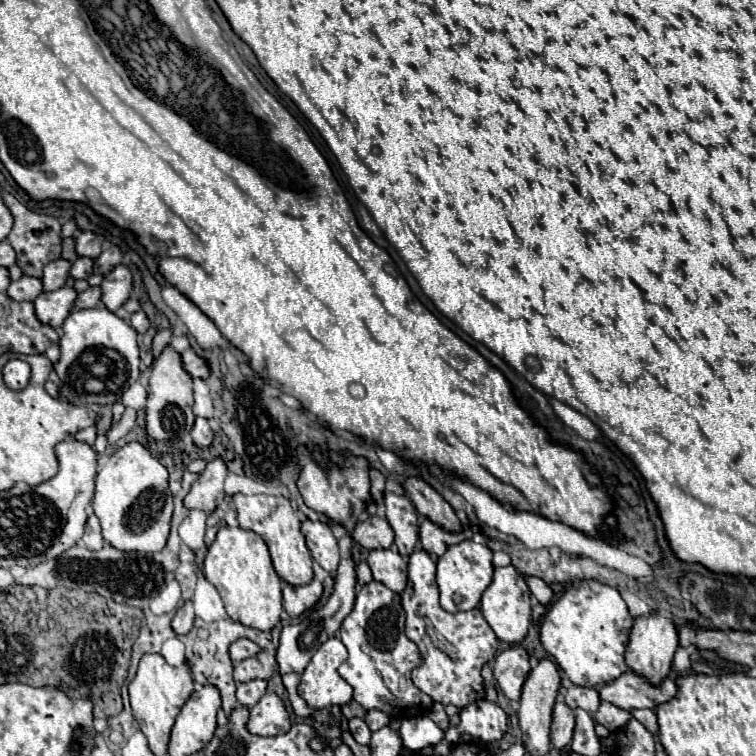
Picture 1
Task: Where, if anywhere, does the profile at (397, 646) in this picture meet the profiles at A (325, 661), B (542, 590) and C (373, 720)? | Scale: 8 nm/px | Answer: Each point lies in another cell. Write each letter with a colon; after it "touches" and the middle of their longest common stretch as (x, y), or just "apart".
A: touches (341, 664)
B: apart
C: touches (381, 710)

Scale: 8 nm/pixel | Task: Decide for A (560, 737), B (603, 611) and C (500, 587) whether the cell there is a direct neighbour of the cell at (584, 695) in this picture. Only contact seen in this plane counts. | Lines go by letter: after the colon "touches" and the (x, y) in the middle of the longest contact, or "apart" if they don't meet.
A: touches (567, 704)
B: touches (586, 686)
C: apart

